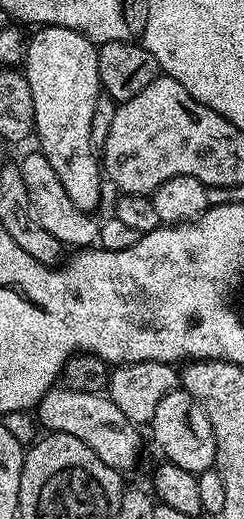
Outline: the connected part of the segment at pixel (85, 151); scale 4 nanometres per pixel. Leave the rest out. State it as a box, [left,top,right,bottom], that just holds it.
[25,27,105,213]

